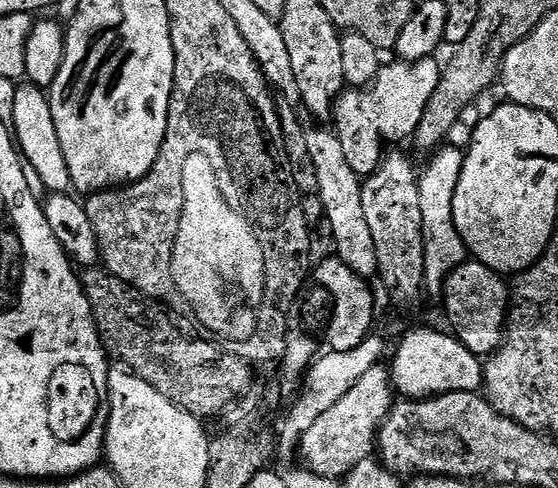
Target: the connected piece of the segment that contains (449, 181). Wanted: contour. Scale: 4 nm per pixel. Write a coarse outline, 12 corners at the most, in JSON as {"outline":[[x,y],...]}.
{"outline":[[443,146],[421,169],[426,283],[436,294],[468,260],[452,202],[465,151]]}

